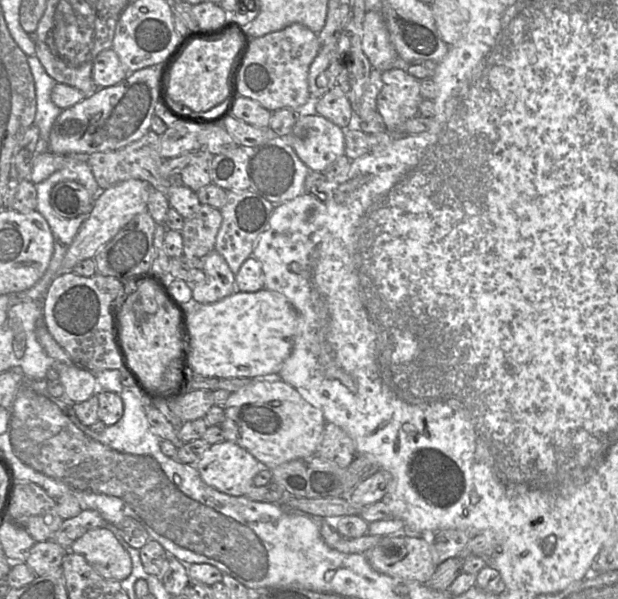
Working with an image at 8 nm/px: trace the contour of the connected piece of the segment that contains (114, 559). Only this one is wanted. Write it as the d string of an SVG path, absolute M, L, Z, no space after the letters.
M107 527L94 528L73 542L69 551L82 555L106 579L122 581L132 571L132 560Z

